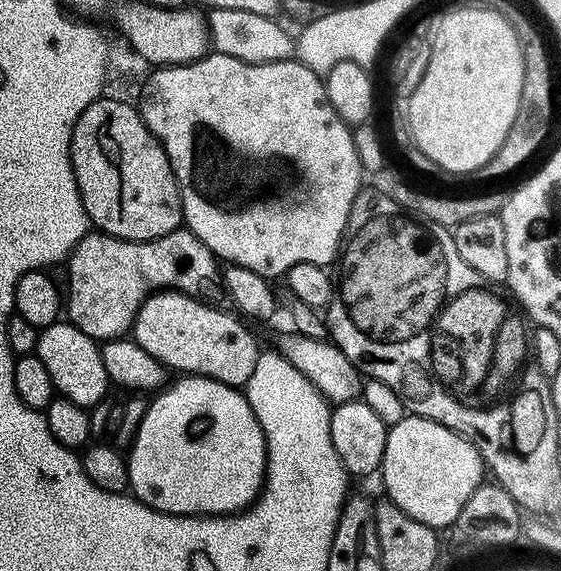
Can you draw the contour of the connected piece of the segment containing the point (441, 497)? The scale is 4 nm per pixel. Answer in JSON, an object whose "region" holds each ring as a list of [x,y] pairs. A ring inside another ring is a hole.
{"region":[[[413,414],[405,415],[402,422],[389,427],[382,465],[387,495],[402,510],[406,510],[406,514],[418,518],[418,522],[426,522],[437,530],[443,530],[447,524],[448,527],[455,525],[460,507],[477,485],[475,479],[456,480],[460,468],[472,476],[485,475],[486,472],[480,453],[466,442],[459,431]]]}

